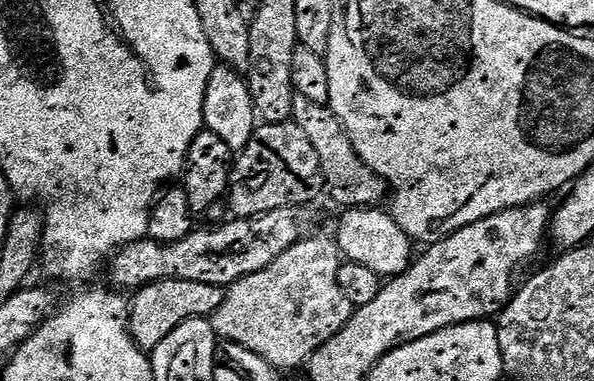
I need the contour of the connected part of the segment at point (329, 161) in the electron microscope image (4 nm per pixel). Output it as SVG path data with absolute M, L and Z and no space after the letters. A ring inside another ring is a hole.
M296 96L293 110L295 124L305 131L309 143L313 143L313 151L317 151L317 159L321 163L321 171L326 192L342 207L375 207L379 200L388 196L389 190L382 179L367 166L357 155L351 142L351 136L339 122L335 113L327 105L314 105L304 97Z

